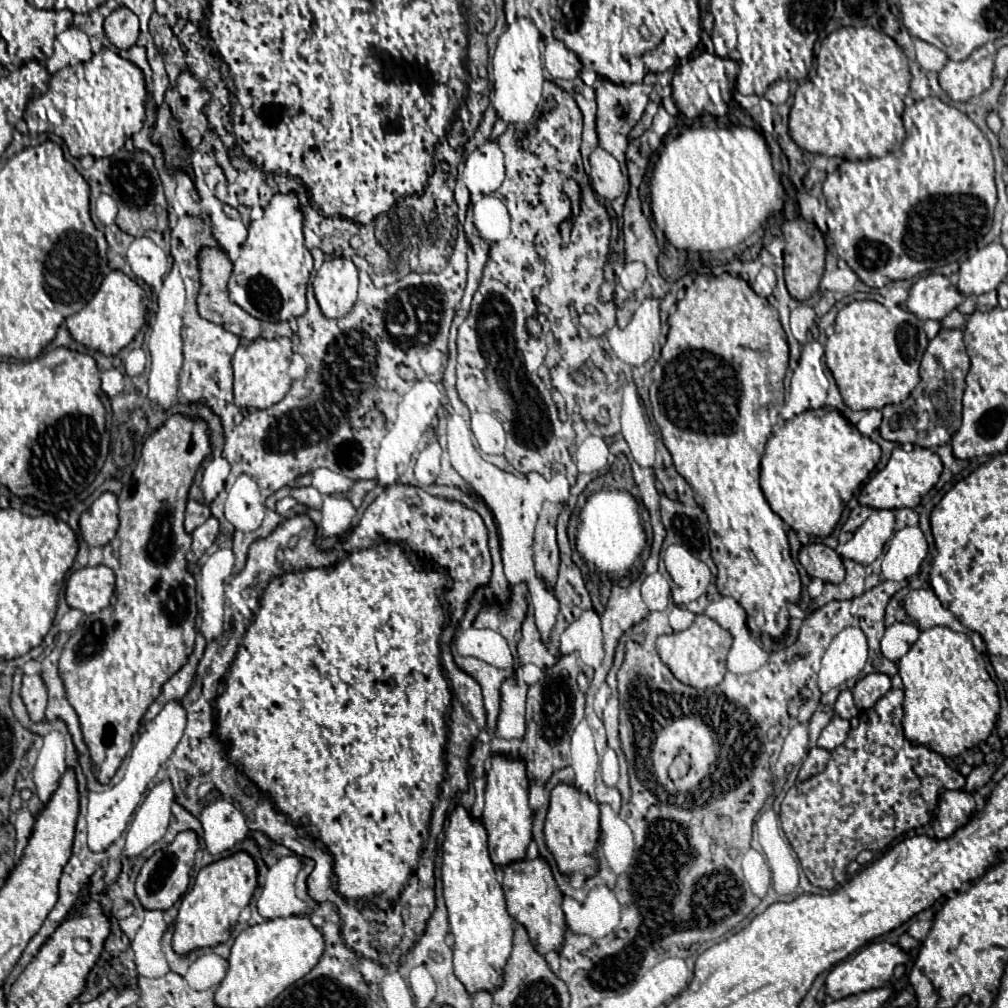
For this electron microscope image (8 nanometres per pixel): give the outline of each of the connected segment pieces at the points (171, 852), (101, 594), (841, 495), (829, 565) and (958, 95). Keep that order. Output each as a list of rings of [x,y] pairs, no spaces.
[[[180,832],[170,846],[154,852],[154,856],[144,862],[144,866],[136,878],[136,896],[146,910],[166,912],[180,900],[180,896],[188,888],[188,882],[190,882],[188,872],[194,864],[194,854],[198,848],[200,848],[198,836],[194,832]]]
[[[86,566],[70,574],[66,582],[66,602],[70,608],[78,608],[84,614],[94,614],[108,608],[114,588],[116,576],[108,566]]]
[[[836,408],[802,412],[774,430],[760,464],[760,486],[770,508],[796,532],[826,538],[844,506],[880,462],[880,446],[862,436]]]
[[[824,544],[802,546],[798,560],[806,568],[810,578],[820,578],[822,582],[832,582],[832,584],[840,584],[844,580],[842,558]]]
[[[994,40],[974,48],[972,56],[962,62],[948,60],[948,64],[938,74],[942,90],[954,102],[966,102],[986,92],[994,80],[996,52]]]

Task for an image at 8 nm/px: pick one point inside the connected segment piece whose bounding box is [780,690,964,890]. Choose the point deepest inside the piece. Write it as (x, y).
(876, 786)

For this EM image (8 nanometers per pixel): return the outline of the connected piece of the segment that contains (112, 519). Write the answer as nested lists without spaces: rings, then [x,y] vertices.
[[[104,492],[82,516],[80,516],[80,534],[88,548],[102,548],[114,536],[118,528],[118,504],[116,496]]]

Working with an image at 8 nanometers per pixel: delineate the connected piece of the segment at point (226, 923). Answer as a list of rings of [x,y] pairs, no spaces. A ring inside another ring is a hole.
[[[246,852],[232,854],[222,858],[206,868],[202,868],[196,876],[192,890],[182,896],[182,904],[178,908],[172,948],[180,956],[188,956],[196,948],[214,948],[230,938],[240,912],[250,904],[254,888],[256,888],[256,864]]]

